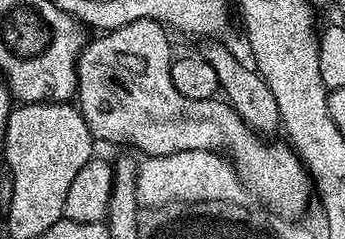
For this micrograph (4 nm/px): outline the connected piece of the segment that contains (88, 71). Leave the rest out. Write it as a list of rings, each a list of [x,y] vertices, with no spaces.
[[[138,19],[119,29],[103,32],[89,42],[78,56],[78,92],[82,117],[90,122],[90,131],[99,142],[123,141],[146,157],[172,155],[184,151],[206,151],[225,155],[235,171],[249,186],[259,202],[278,205],[282,213],[299,214],[311,208],[312,182],[305,165],[289,144],[281,140],[270,142],[254,132],[240,115],[222,99],[201,101],[184,99],[172,84],[170,74],[170,37],[167,26],[160,21]]]

